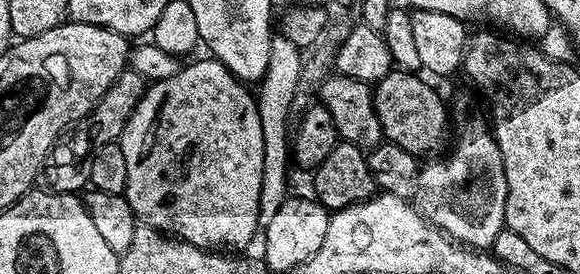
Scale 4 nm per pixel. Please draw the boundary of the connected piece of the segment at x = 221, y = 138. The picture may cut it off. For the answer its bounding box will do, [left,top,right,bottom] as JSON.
[120,57,263,249]

